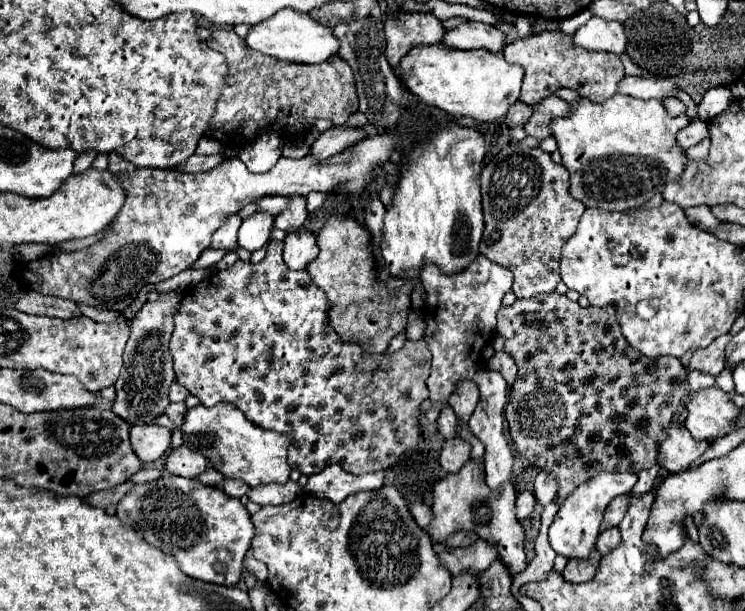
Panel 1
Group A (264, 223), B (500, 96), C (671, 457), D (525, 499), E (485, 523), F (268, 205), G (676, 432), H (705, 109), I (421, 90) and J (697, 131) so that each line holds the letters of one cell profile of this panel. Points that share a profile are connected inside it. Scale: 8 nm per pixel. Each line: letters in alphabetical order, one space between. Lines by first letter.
A
B I
C G
D
E
F
H
J

